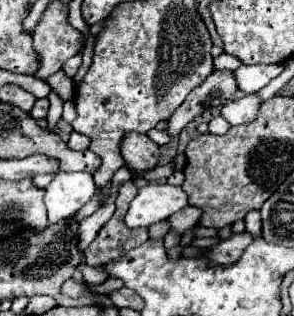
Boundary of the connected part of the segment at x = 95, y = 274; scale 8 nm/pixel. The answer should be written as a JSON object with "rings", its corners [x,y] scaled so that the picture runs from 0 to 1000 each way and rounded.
{"rings":[[[282,832],[276,842],[276,861],[289,886],[310,889],[310,896],[320,902],[330,902],[330,889],[361,889],[364,883],[364,873],[344,851],[344,845],[337,848],[303,845],[293,832]]]}

